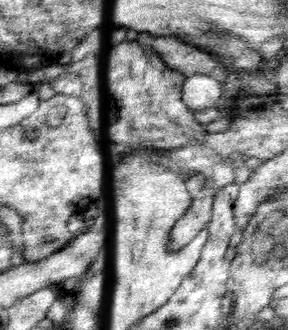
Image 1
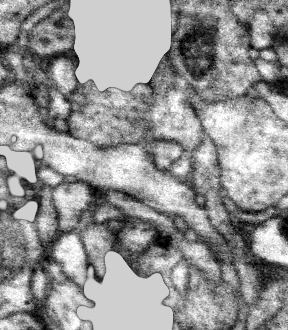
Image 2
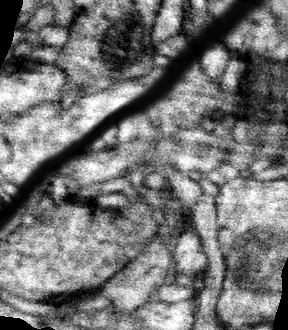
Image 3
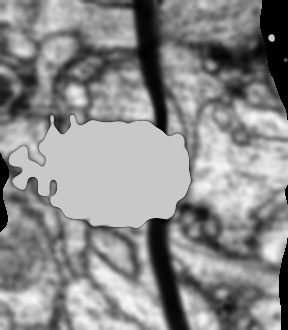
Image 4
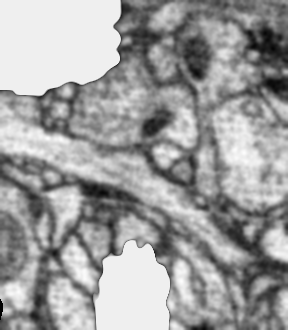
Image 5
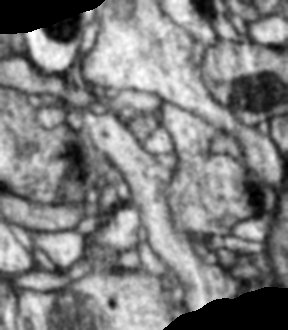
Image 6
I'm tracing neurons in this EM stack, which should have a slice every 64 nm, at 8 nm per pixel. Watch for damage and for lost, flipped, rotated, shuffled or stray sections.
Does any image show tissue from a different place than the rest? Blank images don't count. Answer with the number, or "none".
none

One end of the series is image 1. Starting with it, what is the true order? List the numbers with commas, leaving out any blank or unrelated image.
1, 4, 5, 2, 6, 3

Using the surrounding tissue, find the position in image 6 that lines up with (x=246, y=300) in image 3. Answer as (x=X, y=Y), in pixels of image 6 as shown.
(x=42, y=321)

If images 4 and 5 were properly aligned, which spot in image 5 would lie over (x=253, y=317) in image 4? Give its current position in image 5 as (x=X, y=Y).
(x=265, y=307)

